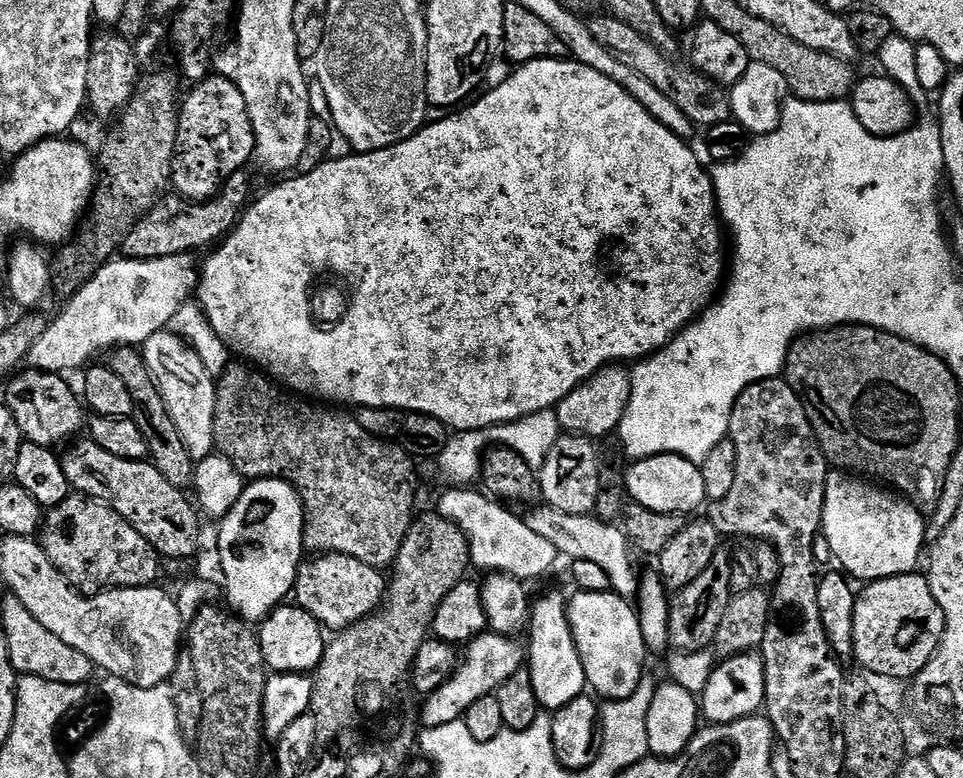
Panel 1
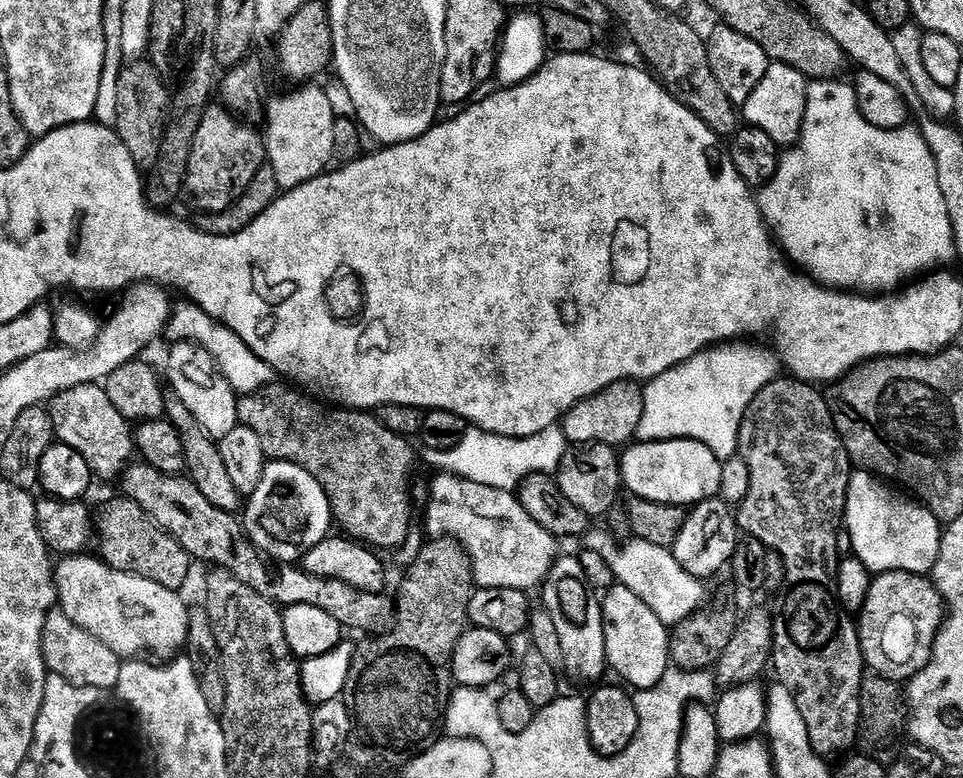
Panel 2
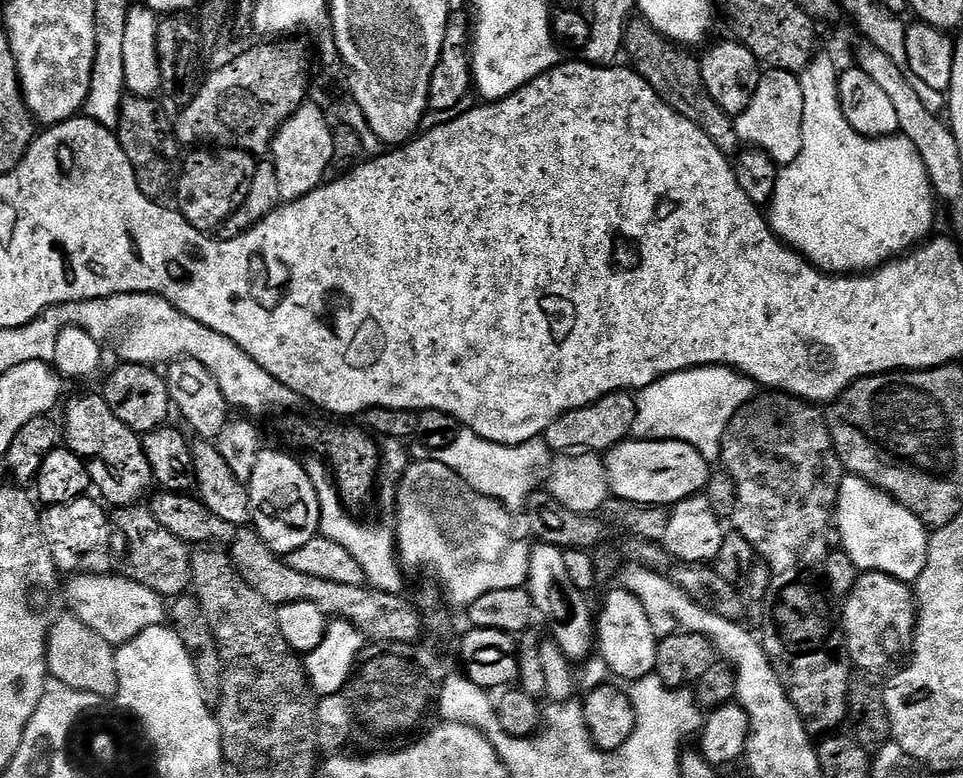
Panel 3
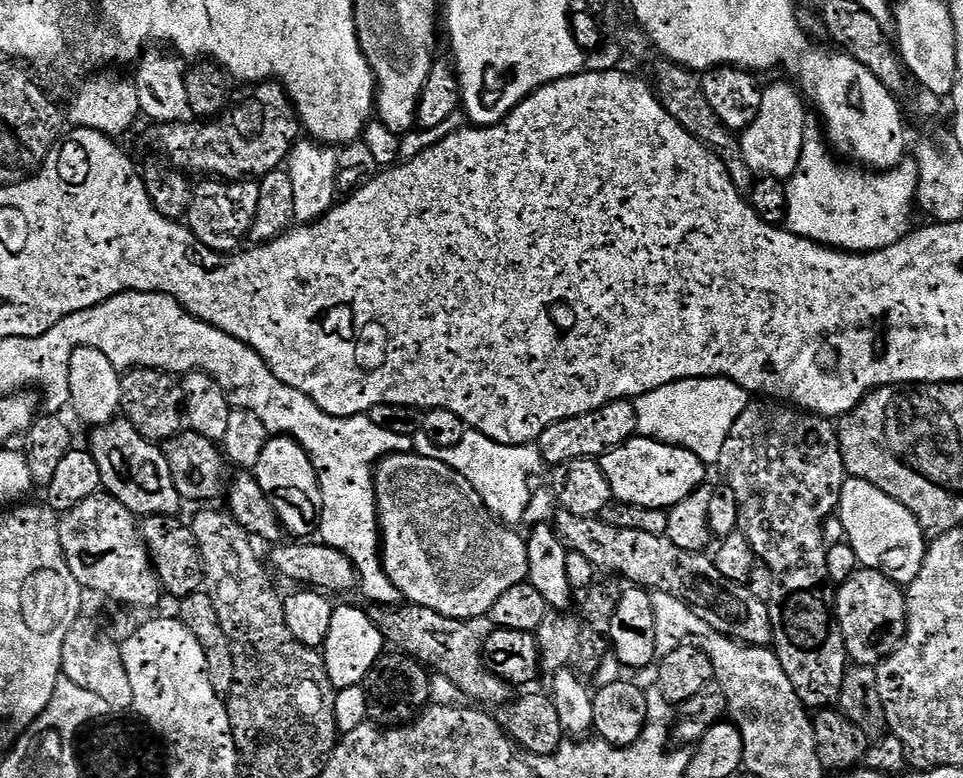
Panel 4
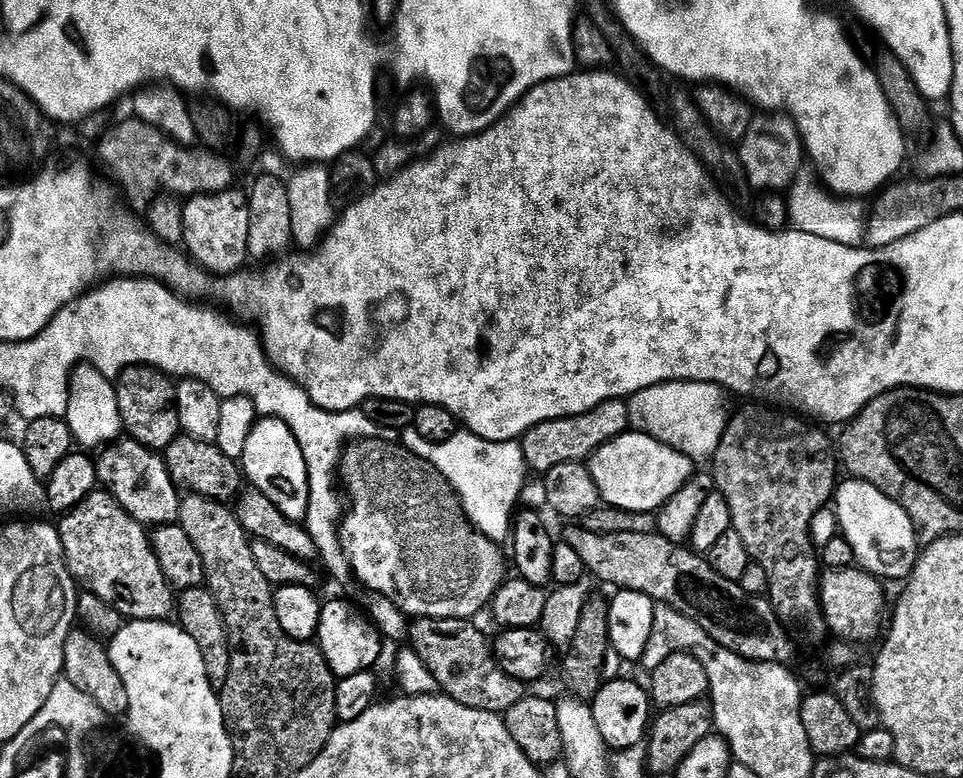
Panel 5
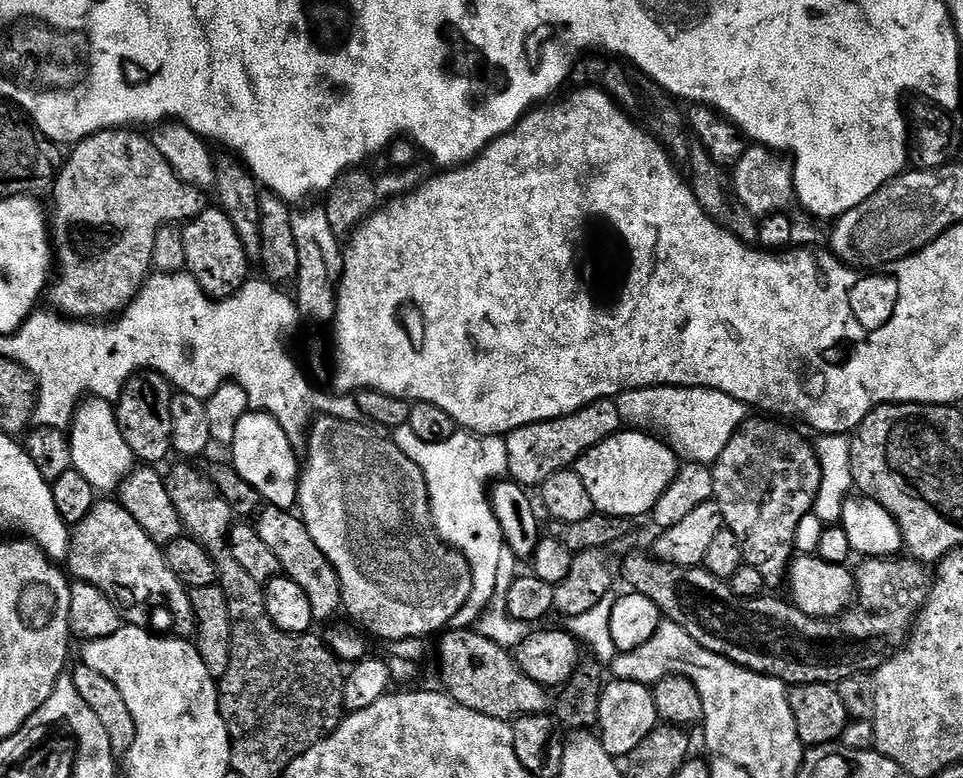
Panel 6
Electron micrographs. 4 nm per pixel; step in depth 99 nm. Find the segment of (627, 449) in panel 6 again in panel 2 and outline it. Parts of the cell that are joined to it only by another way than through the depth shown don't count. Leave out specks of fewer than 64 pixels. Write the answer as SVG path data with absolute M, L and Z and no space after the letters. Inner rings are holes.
M697 440L641 441L624 451L621 481L631 495L654 503L690 508L720 491L723 463L708 446Z

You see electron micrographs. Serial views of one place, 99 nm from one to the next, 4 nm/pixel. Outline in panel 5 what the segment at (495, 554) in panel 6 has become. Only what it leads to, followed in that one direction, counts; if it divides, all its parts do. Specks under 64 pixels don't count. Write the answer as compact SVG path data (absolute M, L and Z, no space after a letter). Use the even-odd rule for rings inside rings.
M418 430L412 434L406 440L408 451L440 473L448 487L455 492L472 527L481 536L487 536L493 544L507 545L512 535L514 513L518 508L516 503L524 492L524 479L530 476L530 469L524 461L524 451L519 443L515 440L483 440L467 430L453 431L452 436L441 444L432 444Z

